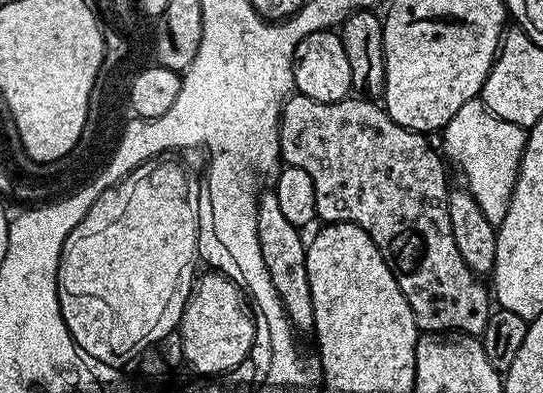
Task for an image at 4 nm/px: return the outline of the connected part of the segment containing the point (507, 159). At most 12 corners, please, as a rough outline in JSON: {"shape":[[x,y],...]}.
{"shape":[[466,102],[445,157],[489,222],[508,212],[527,127]]}

